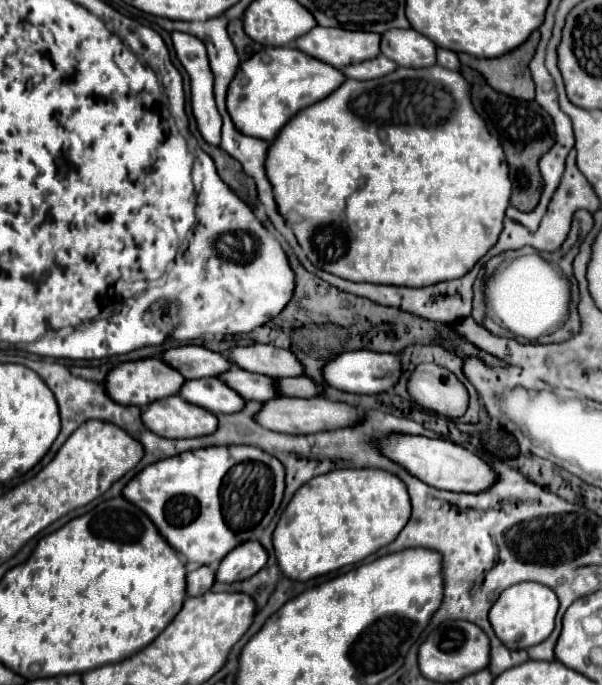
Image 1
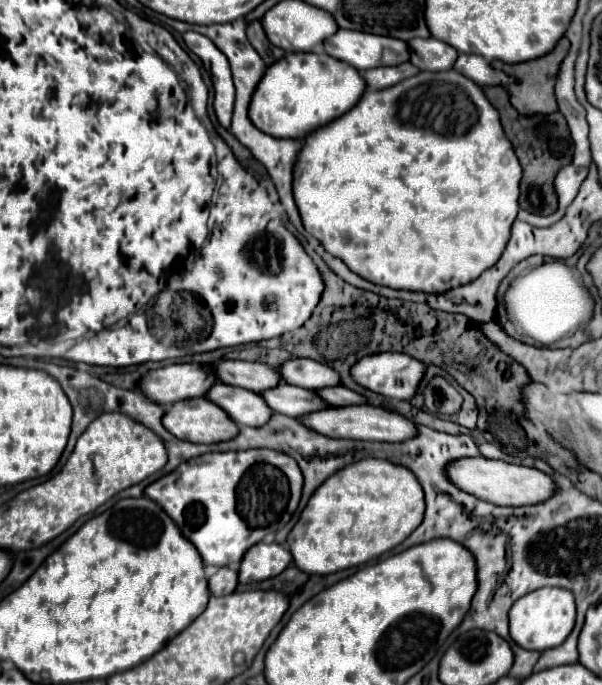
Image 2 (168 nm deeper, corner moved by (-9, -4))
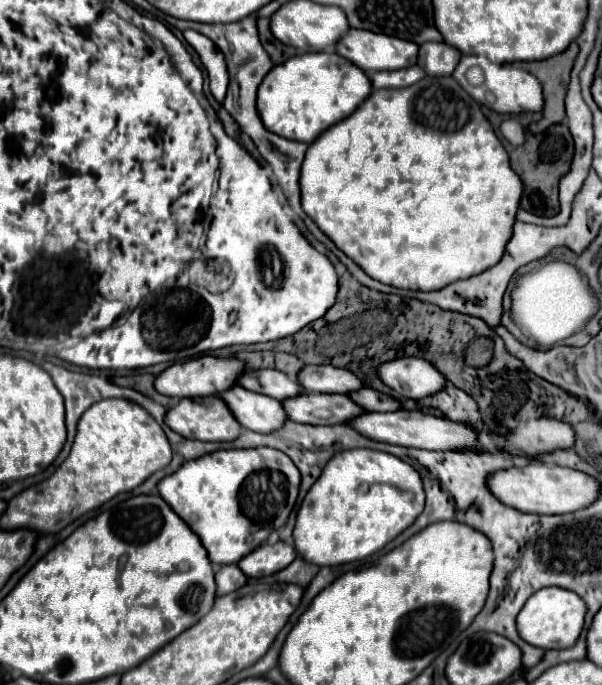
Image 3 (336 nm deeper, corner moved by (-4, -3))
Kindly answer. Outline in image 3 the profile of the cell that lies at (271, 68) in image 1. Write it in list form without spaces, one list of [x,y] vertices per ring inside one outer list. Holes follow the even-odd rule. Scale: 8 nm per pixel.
[[[304,53],[276,65],[260,83],[256,109],[268,131],[312,143],[324,129],[348,117],[370,93],[368,75],[338,53]]]

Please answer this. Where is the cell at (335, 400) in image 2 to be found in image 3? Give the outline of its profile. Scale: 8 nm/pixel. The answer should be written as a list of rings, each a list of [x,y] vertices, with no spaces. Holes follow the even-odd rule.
[[[362,387],[360,391],[352,391],[348,395],[356,405],[360,405],[366,411],[396,411],[396,409],[400,409],[398,401],[394,401],[392,397],[388,397],[384,393],[368,389],[368,387]]]

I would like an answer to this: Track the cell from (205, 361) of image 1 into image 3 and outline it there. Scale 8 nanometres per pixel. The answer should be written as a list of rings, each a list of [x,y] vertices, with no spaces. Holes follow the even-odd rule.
[[[248,369],[244,371],[244,375],[238,377],[236,383],[248,391],[270,395],[278,401],[294,397],[302,391],[302,387],[296,381],[288,379],[284,373],[276,369]]]

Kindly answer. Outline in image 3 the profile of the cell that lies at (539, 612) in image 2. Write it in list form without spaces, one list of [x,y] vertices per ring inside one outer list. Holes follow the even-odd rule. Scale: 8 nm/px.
[[[544,587],[524,603],[524,607],[516,617],[516,627],[518,627],[518,635],[534,647],[566,649],[572,647],[574,641],[578,639],[584,627],[584,615],[586,615],[586,605],[576,593],[560,587]]]

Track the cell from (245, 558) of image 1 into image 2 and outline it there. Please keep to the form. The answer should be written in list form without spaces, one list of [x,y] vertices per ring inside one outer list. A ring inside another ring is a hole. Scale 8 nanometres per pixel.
[[[277,542],[255,544],[243,556],[243,562],[239,568],[239,582],[251,584],[251,582],[261,582],[261,580],[273,578],[273,576],[281,574],[291,564],[291,560],[293,560],[291,552]]]

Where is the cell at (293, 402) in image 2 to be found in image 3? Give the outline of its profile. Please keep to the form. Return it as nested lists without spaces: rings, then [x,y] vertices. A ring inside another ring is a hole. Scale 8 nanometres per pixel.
[[[306,391],[296,397],[282,399],[282,407],[290,421],[310,425],[344,423],[364,411],[348,395],[312,395]]]

